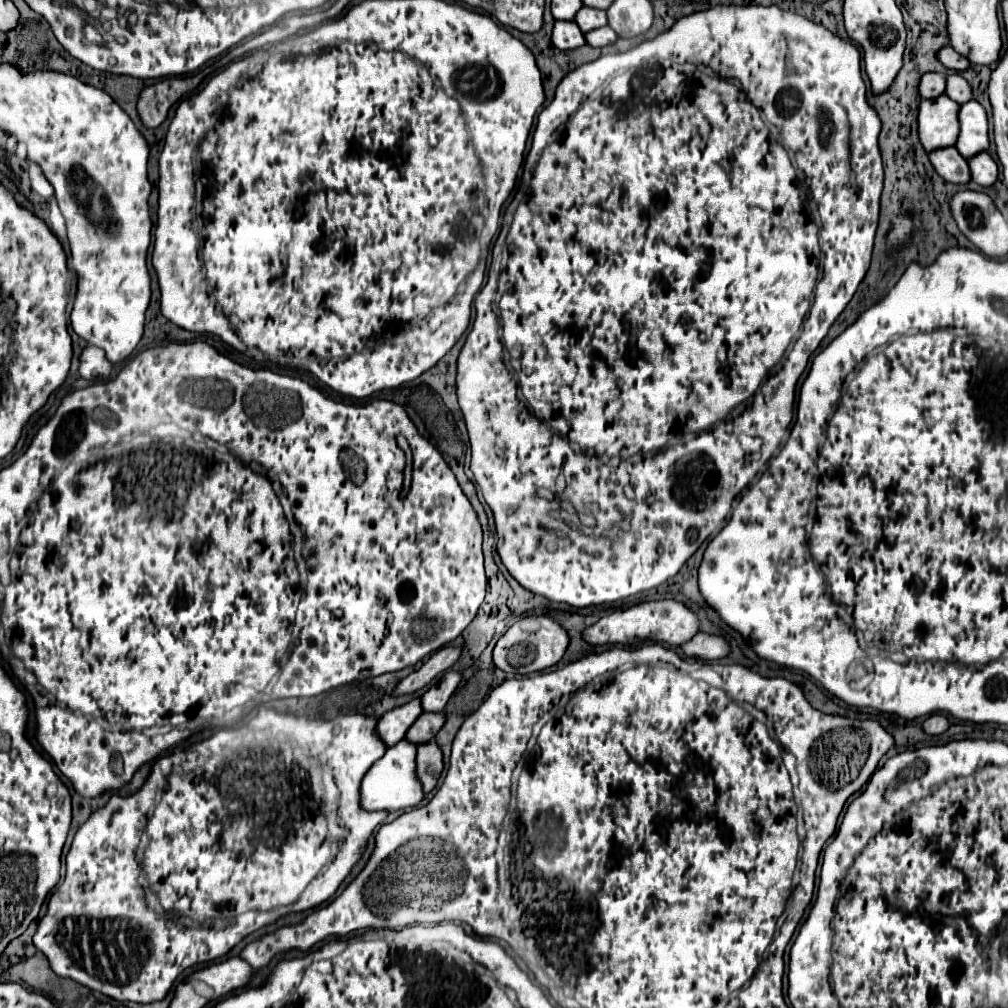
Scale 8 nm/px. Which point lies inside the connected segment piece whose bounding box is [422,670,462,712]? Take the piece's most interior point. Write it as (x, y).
(434, 700)

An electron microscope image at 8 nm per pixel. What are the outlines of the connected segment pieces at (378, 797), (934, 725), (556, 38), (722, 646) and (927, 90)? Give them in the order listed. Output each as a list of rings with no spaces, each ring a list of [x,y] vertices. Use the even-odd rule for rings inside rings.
[[[400,740],[396,746],[388,748],[388,752],[372,764],[372,768],[366,772],[360,788],[362,806],[364,810],[404,810],[414,808],[422,802],[424,790],[422,782],[416,774],[416,744],[410,740]]]
[[[934,714],[934,716],[930,716],[930,718],[924,722],[922,728],[924,728],[926,734],[942,734],[942,732],[948,730],[948,726],[950,726],[950,722],[948,722],[946,716]]]
[[[556,22],[552,32],[552,42],[560,50],[574,50],[586,44],[586,38],[576,22]]]
[[[700,632],[700,634],[696,634],[696,638],[692,638],[692,642],[686,642],[682,646],[682,650],[686,652],[686,656],[690,656],[694,660],[710,662],[710,660],[726,658],[730,654],[730,644],[722,636],[712,636],[712,634]]]
[[[930,72],[930,74],[924,74],[924,78],[920,80],[920,96],[922,98],[938,98],[940,94],[944,94],[946,90],[946,74],[936,74],[936,72]]]

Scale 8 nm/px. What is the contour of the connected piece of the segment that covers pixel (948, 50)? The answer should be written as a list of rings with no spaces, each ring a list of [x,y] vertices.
[[[944,46],[944,50],[940,50],[940,62],[946,66],[946,68],[954,68],[958,72],[962,70],[968,70],[972,64],[966,56],[962,56],[960,52],[956,52],[952,46]]]

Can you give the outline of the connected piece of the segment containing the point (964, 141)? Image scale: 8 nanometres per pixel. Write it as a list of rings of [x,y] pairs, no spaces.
[[[974,100],[960,106],[960,138],[956,142],[958,152],[964,158],[972,158],[980,152],[986,152],[990,146],[988,140],[988,116],[986,110]]]

